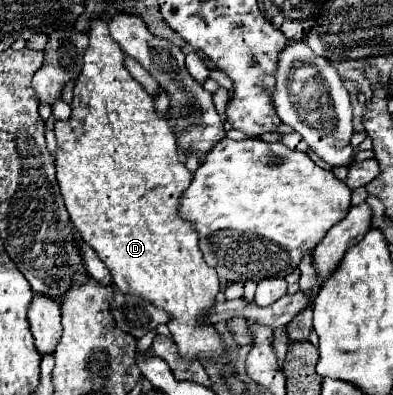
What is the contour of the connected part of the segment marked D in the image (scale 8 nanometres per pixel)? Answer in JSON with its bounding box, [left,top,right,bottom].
[55,17,225,359]

